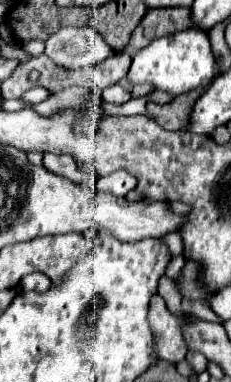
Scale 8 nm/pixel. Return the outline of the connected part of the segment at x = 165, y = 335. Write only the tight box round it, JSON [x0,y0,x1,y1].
[148,294,188,364]

